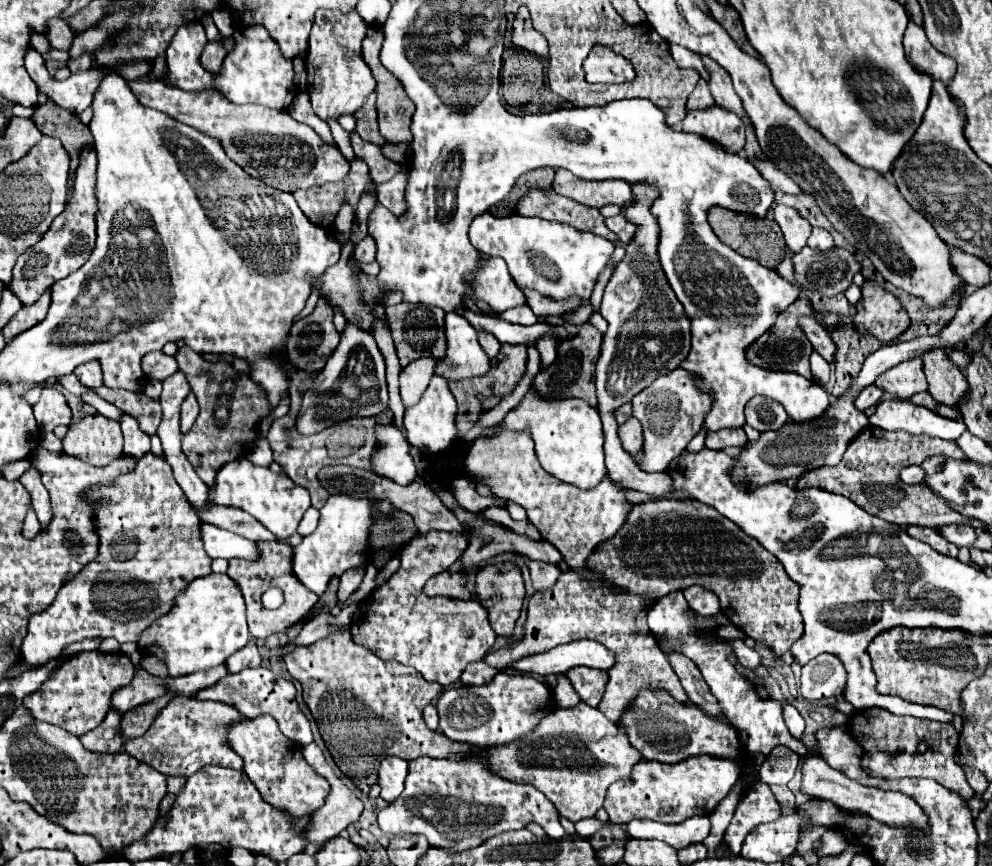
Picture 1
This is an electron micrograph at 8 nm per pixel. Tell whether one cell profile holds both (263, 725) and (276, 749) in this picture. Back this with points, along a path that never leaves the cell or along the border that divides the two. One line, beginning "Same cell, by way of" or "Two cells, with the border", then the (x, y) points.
Same cell, by way of (274, 738)

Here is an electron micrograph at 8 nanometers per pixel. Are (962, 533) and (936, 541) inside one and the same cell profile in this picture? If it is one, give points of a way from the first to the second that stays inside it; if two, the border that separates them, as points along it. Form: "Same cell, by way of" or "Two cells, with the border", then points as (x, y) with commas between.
Two cells, with the border (937, 529), (937, 531), (940, 532), (940, 534), (946, 540), (948, 540), (948, 542), (955, 544), (959, 549)

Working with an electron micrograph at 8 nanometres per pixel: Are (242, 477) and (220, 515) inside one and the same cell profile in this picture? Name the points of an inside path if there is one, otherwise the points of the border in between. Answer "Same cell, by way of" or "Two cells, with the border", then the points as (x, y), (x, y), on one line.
Two cells, with the border (211, 502), (222, 506), (239, 508), (244, 510), (244, 512), (248, 512), (270, 532), (273, 532), (277, 536), (277, 541)

